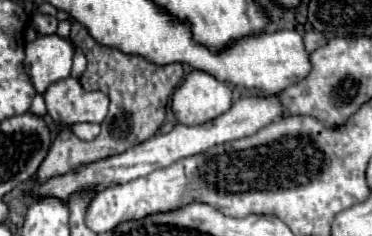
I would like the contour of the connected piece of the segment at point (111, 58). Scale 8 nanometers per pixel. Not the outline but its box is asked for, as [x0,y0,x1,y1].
[34,21,184,185]

